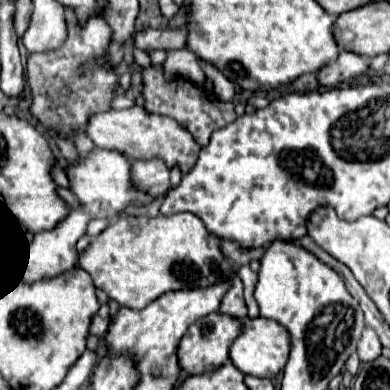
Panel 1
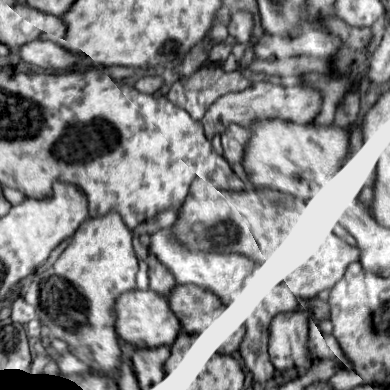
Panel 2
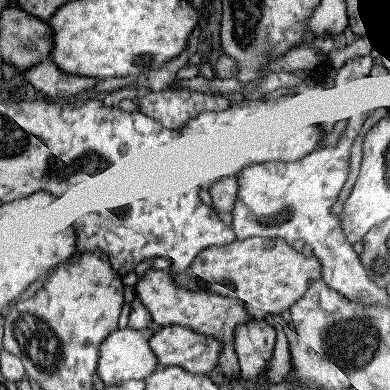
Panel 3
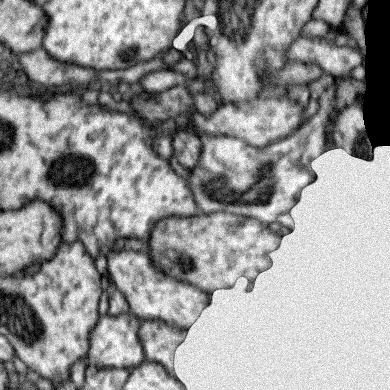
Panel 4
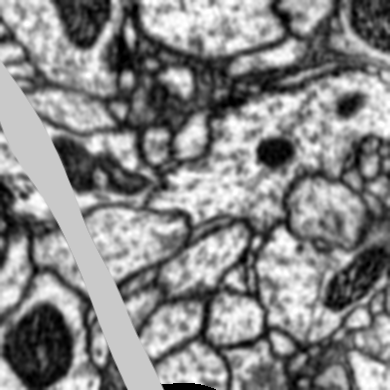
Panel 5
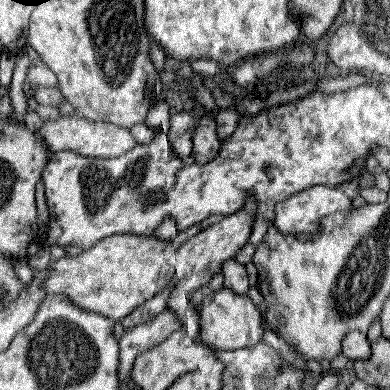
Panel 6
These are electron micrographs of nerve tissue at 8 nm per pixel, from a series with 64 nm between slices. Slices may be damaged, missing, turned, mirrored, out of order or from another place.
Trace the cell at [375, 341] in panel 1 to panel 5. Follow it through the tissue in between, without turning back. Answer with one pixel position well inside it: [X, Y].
[360, 319]

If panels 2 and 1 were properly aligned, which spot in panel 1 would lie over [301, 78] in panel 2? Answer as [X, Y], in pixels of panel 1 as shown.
[98, 101]

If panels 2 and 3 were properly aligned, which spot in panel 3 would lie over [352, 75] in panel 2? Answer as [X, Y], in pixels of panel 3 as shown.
[322, 84]

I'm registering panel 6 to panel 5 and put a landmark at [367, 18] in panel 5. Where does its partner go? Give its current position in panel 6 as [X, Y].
[384, 26]

